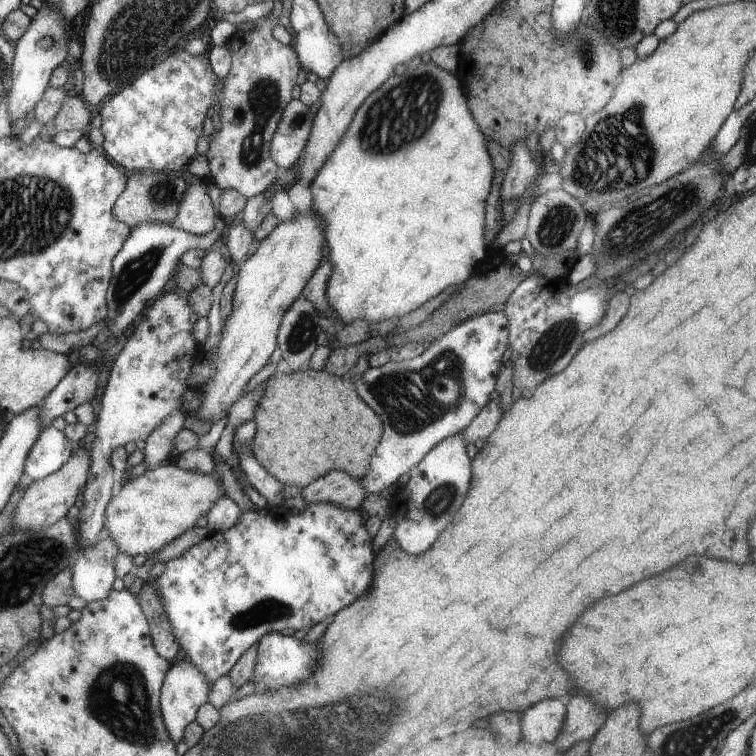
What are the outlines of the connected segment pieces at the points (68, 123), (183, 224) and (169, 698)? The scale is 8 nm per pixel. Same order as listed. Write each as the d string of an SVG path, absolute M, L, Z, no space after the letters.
M69 94L61 103L53 120L49 123L51 133L60 130L83 130L85 131L91 122L90 112L85 108L84 101L78 95Z
M189 177L189 188L179 200L177 214L172 220L173 226L185 230L189 234L201 236L209 234L213 227L219 225L215 207L205 192L206 180L198 177Z
M179 660L169 668L168 674L164 676L163 686L160 688L160 714L164 718L165 732L169 734L169 740L175 744L182 738L183 728L192 720L195 720L197 709L205 704L205 696L211 688L211 682L205 680L201 670L191 666L185 660Z

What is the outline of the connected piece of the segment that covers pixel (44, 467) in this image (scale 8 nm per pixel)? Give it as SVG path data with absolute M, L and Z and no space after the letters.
M51 425L43 427L36 442L29 448L24 473L33 481L43 478L67 462L73 450L73 444L61 431Z

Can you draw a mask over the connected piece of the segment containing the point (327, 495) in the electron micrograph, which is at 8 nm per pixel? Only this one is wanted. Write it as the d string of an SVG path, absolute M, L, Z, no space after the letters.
M329 472L329 476L320 476L307 486L303 486L300 492L306 504L335 504L341 508L357 510L366 495L361 490L359 480L347 476L345 472Z

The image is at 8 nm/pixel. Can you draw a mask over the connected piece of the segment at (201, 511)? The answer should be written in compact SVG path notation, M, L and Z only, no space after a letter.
M165 462L153 470L145 469L143 474L136 478L127 478L125 484L119 488L119 492L109 499L104 510L103 535L115 538L115 546L119 548L119 553L123 552L131 557L143 553L151 555L171 540L179 538L187 528L195 525L201 516L207 514L213 500L217 500L219 496L223 495L220 480L213 472L210 474L187 472L177 468L176 465Z

